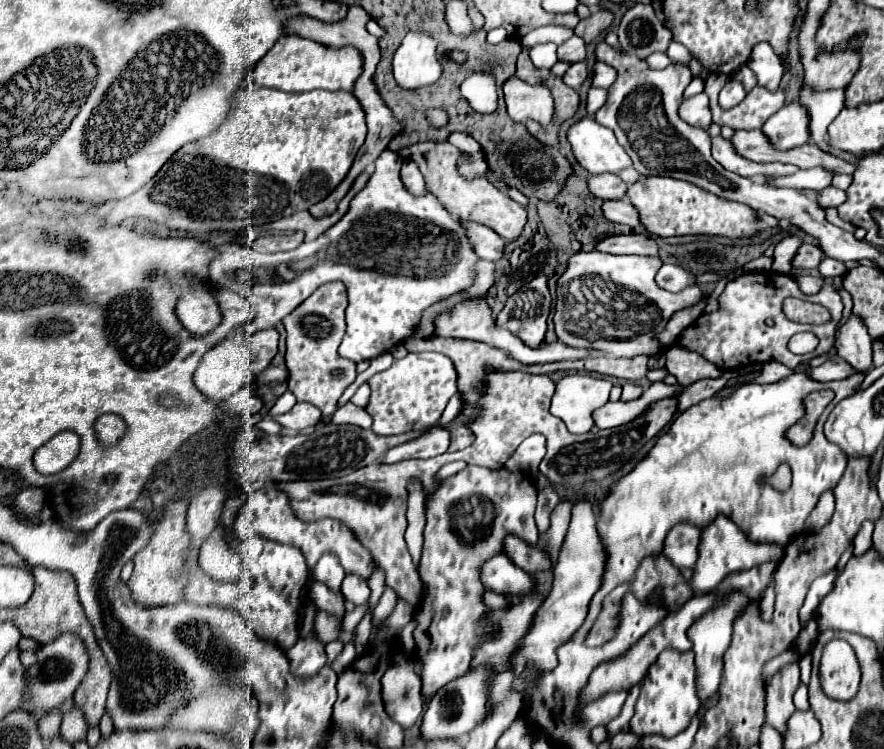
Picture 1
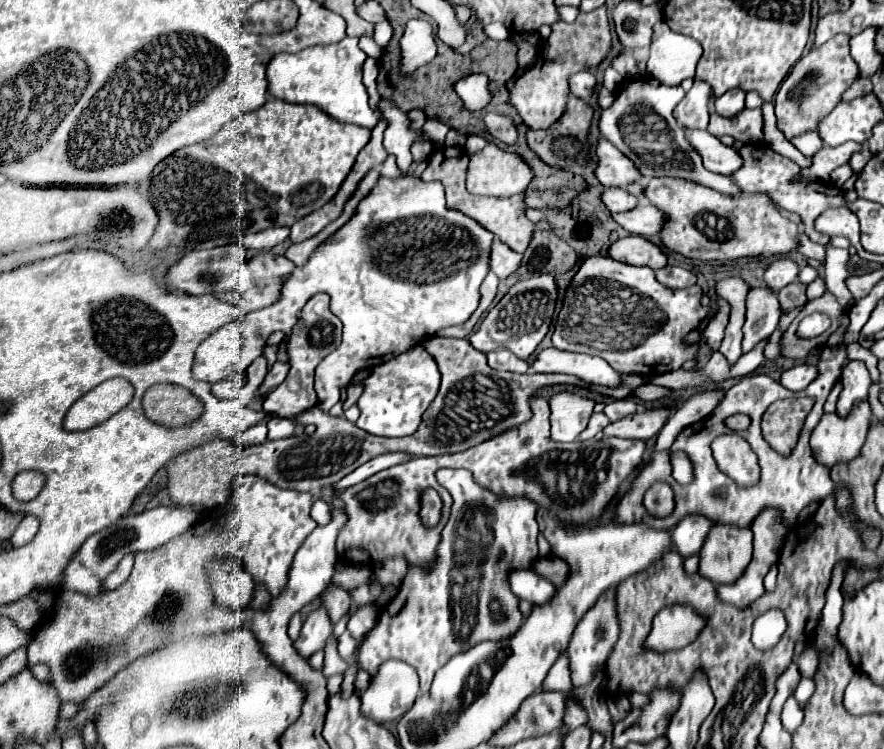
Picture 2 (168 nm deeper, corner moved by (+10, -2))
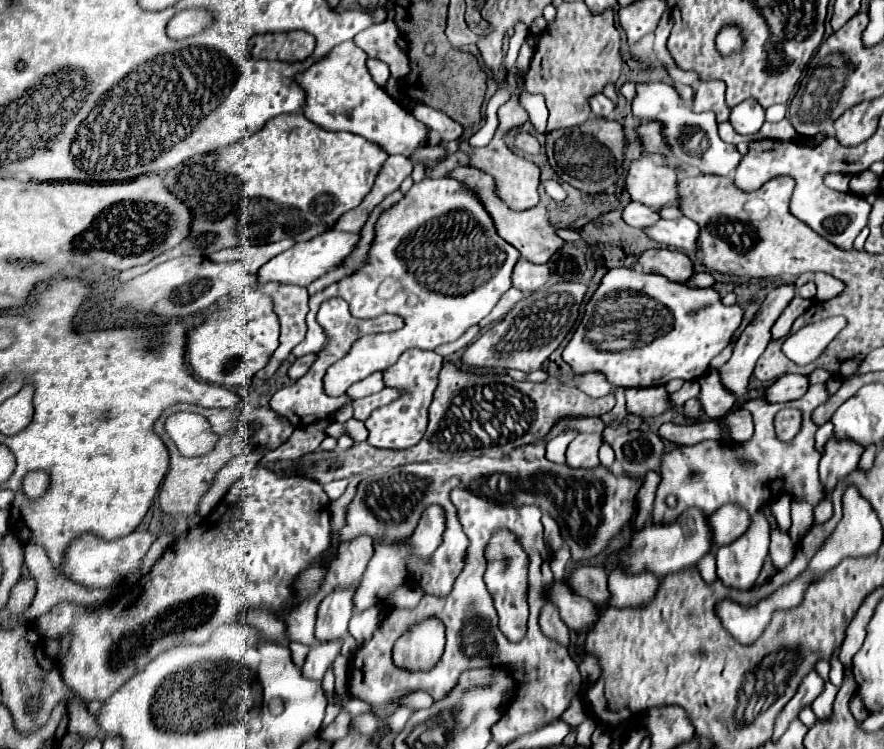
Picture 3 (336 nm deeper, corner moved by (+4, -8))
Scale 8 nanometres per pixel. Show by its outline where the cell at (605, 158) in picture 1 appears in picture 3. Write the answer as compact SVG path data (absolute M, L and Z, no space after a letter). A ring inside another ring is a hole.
M643 154L629 164L625 190L629 192L631 200L659 210L669 204L677 206L679 196L675 190L675 182L677 182L675 168Z

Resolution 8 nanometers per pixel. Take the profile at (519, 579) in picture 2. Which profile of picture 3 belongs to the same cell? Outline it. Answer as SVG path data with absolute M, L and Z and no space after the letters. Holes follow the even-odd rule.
M551 582L551 590L547 590L547 602L557 606L561 620L569 626L569 630L579 630L583 626L593 628L599 618L595 604L573 594L565 582Z

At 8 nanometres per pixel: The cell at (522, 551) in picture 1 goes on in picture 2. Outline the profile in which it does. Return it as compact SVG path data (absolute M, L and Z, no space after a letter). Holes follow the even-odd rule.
M551 554L551 556L547 556L545 560L543 560L543 558L537 560L535 572L541 572L541 574L547 576L553 584L557 584L557 588L561 588L561 586L567 582L567 578L569 578L569 564L567 564L563 558Z

